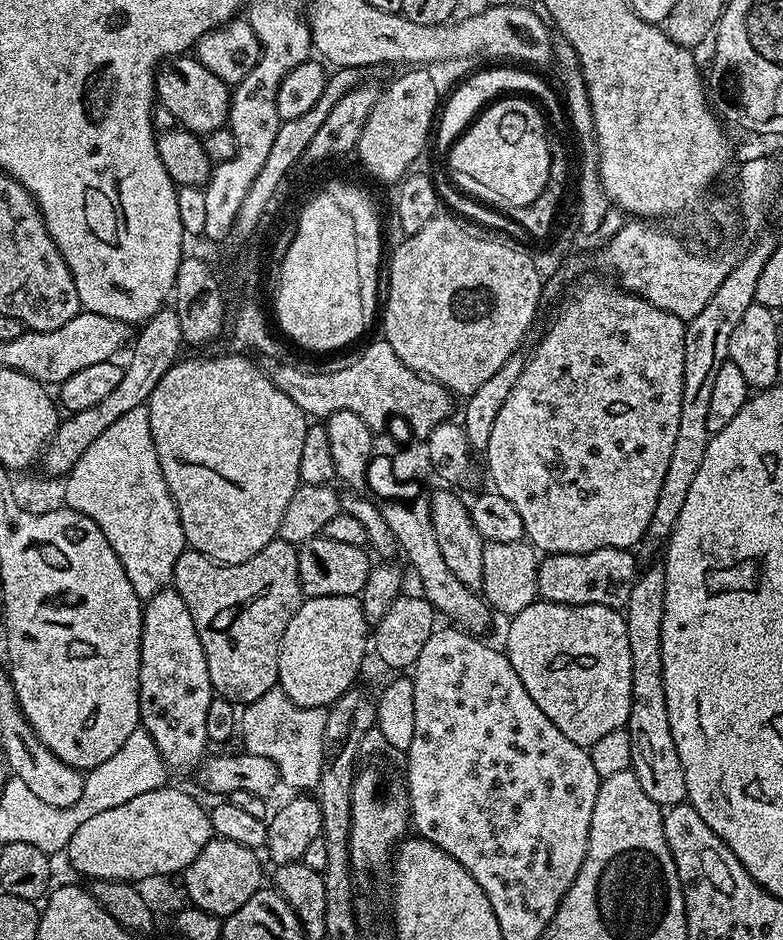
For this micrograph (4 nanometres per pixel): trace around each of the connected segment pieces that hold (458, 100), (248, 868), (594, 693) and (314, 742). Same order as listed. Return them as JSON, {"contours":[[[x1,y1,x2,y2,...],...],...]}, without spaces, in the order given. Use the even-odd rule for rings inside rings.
{"contours":[[[504,66,508,68,490,68,482,72,472,75,468,80,464,81,450,96,445,99,441,107,434,134,434,144,436,140,437,146,442,152,451,149,455,144,456,138,468,128,476,117,499,96,507,94,521,94,524,96,534,97,539,105,546,111,549,121,556,124,564,120,564,112,559,95,554,94,553,90,534,73,535,71,520,66]],[[213,838,194,858,194,862,185,868,183,877,183,891,188,891,188,896,195,907,206,910,210,914,221,918,227,918,234,914,246,903,255,892,259,892,262,887,260,881,260,860,255,851,238,842]],[[537,598,508,624,506,655,514,674,522,678,526,694,538,702,538,710,578,746,591,749,598,738,610,730,625,727,632,701,632,667,630,666,630,634,623,611,593,604,559,604]],[[280,687,266,690,262,698,243,709,238,720,239,735,244,735,243,747,262,758,270,758,278,770,281,781,292,790,312,790,322,774,324,761,324,735,327,711,322,708,298,706]]]}

